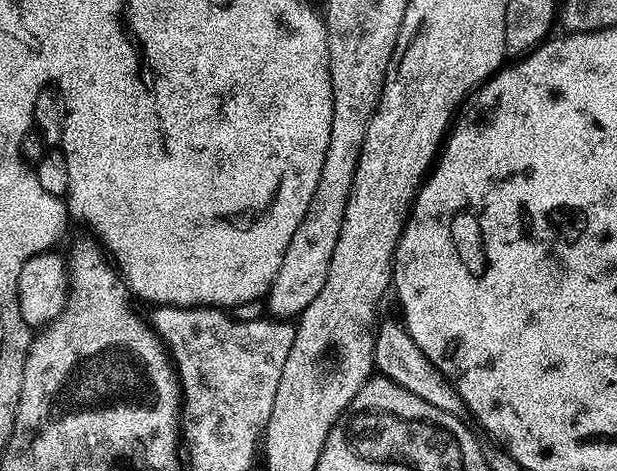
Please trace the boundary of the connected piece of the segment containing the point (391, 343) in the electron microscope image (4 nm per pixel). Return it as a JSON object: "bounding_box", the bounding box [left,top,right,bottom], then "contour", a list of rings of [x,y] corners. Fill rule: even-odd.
{"bounding_box":[374,320,468,419],"contour":[[[383,320],[378,324],[375,335],[374,366],[382,375],[397,382],[399,386],[412,391],[419,399],[432,403],[454,417],[463,419],[468,416],[467,404],[456,390],[454,382],[446,377],[442,371],[428,358],[415,340],[408,335],[406,328],[400,322]]]}

